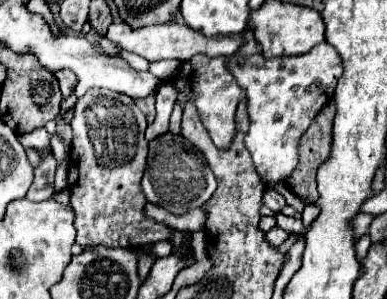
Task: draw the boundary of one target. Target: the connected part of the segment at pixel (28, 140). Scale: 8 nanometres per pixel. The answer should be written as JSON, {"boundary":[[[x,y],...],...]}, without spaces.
{"boundary":[[[38,128],[30,134],[24,134],[18,140],[22,142],[24,148],[32,148],[32,146],[34,148],[46,148],[46,146],[50,146],[50,134],[48,134],[46,128]]]}

